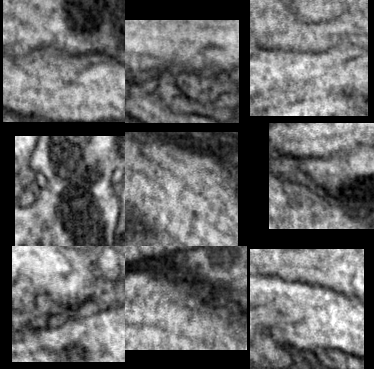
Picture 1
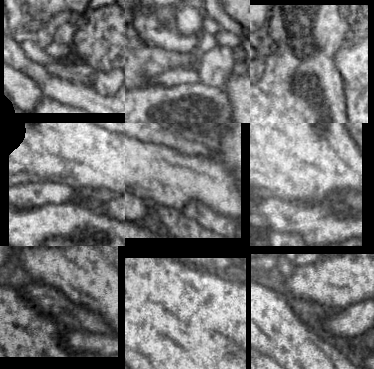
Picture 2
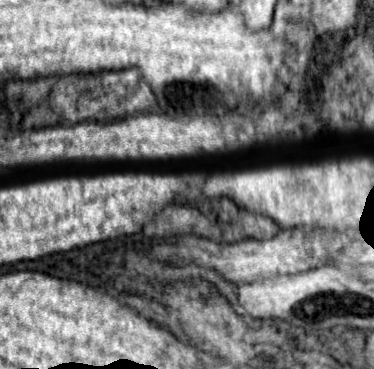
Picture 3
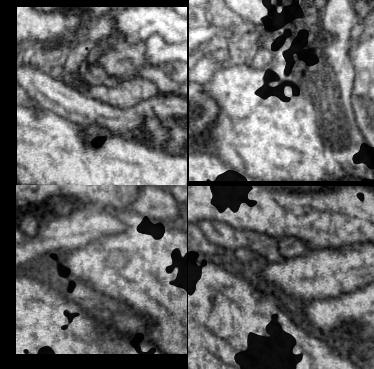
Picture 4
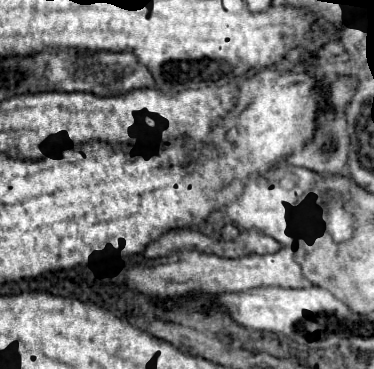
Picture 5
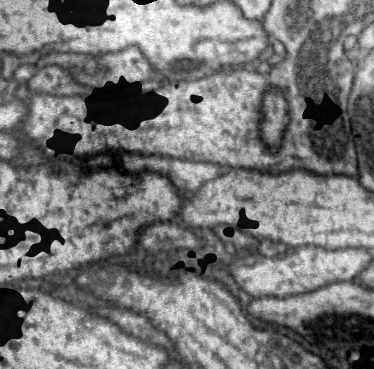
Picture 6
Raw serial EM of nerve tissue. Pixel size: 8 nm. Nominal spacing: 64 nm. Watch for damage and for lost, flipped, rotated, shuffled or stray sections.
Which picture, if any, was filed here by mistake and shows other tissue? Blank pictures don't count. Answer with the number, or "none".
none

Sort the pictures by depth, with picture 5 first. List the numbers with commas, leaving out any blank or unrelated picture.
5, 3, 6, 1, 4, 2

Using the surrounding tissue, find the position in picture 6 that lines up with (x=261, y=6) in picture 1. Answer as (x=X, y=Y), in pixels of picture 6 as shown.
(x=18, y=137)

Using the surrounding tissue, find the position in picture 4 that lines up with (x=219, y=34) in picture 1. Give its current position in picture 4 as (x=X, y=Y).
(x=122, y=21)

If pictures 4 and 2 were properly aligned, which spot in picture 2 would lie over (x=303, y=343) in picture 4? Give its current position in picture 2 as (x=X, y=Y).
(x=305, y=350)

